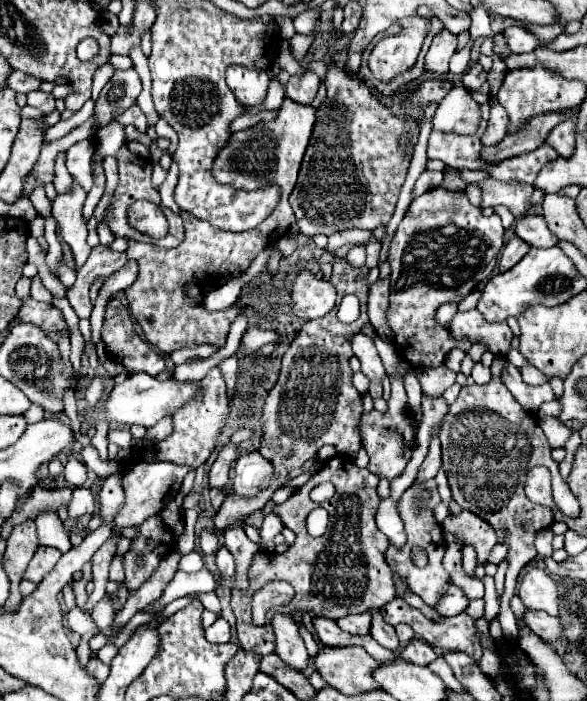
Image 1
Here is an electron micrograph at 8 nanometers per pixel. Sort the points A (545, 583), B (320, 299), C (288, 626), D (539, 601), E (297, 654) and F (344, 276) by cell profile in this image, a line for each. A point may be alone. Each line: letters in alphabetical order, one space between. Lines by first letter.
A D
B
C E
F

